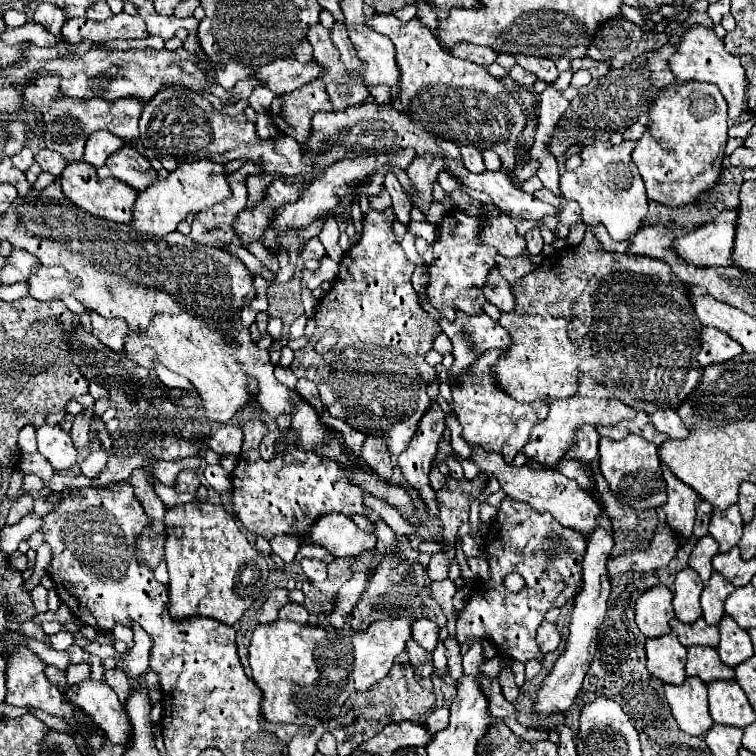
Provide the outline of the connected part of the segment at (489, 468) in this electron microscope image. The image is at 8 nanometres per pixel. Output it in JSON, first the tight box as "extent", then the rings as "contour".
{"extent":[472,449,602,537],"contour":[[[472,449],[472,461],[486,471],[488,475],[494,475],[500,483],[500,489],[514,501],[524,501],[528,505],[532,505],[536,511],[540,513],[552,513],[554,519],[558,519],[560,525],[576,529],[578,533],[582,533],[584,537],[592,535],[594,529],[598,527],[598,517],[602,513],[602,505],[600,501],[596,501],[590,493],[586,493],[574,479],[568,479],[556,471],[534,471],[534,469],[516,469],[512,465],[508,465],[500,453],[486,453],[482,449]]]}

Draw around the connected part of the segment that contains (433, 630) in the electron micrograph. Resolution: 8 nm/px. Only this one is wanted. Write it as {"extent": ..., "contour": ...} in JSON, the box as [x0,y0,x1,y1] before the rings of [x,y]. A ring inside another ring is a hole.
{"extent":[410,617,440,651],"contour":[[[420,617],[414,621],[414,625],[410,629],[412,629],[412,639],[418,645],[422,645],[426,651],[434,651],[436,643],[438,643],[438,633],[440,633],[440,629],[434,621]]]}

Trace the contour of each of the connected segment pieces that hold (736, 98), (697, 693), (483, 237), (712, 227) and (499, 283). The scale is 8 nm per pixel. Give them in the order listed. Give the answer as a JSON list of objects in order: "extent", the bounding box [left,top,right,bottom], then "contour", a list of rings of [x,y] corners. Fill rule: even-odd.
[{"extent":[668,25,746,123],"contour":[[[694,25],[690,29],[686,29],[680,37],[678,43],[678,51],[674,53],[674,57],[668,59],[668,65],[672,69],[672,73],[678,77],[678,81],[706,81],[706,83],[714,83],[730,109],[730,121],[734,123],[736,117],[746,111],[744,105],[744,89],[746,89],[746,73],[738,61],[738,57],[730,55],[724,49],[722,39],[714,33],[714,29],[702,27],[702,25]]]},{"extent":[664,677,712,735],"contour":[[[686,677],[682,685],[664,685],[664,693],[678,727],[688,735],[704,735],[712,725],[706,685],[698,677]]]},{"extent":[478,213,524,259],"contour":[[[506,213],[480,219],[478,239],[484,245],[494,247],[500,255],[504,255],[508,259],[520,257],[522,251],[524,251],[524,237],[520,237],[516,233],[514,221]]]},{"extent":[672,211,736,267],"contour":[[[722,211],[714,221],[674,239],[672,251],[696,267],[718,267],[730,263],[734,245],[736,211]]]},{"extent":[482,269,514,311],"contour":[[[492,269],[490,271],[490,275],[488,275],[488,279],[486,279],[486,283],[484,283],[484,287],[482,287],[482,293],[484,293],[484,297],[492,303],[492,305],[496,305],[500,311],[514,311],[514,297],[512,297],[512,293],[510,293],[510,285],[508,285],[508,281],[500,275],[500,271],[498,269]]]}]

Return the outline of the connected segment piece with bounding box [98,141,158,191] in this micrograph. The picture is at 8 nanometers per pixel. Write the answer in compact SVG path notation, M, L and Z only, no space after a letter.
M126 141L122 149L106 159L106 165L98 169L98 177L118 177L128 185L134 185L134 189L138 191L148 189L158 179L150 161L136 147L132 147L130 141Z

